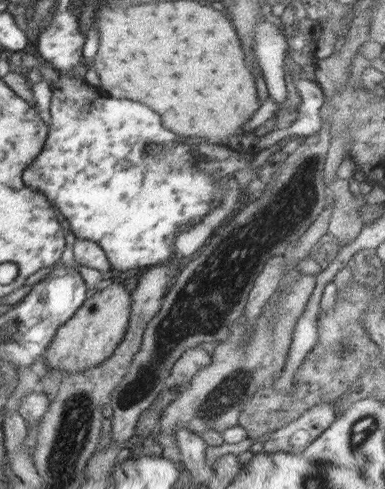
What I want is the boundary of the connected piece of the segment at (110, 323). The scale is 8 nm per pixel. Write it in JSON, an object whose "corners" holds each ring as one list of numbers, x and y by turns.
{"corners":[[116,277,112,278,107,288,96,291,93,296,89,295,67,324,57,330,53,342,47,348,42,366,47,366,49,370,59,370,61,373,75,374,97,368,109,359,124,339,129,327,133,299,128,290,126,282]]}

